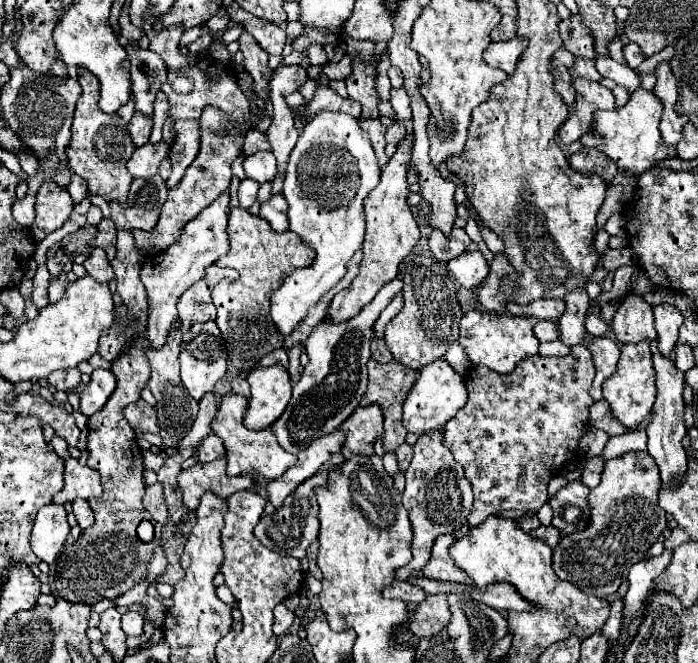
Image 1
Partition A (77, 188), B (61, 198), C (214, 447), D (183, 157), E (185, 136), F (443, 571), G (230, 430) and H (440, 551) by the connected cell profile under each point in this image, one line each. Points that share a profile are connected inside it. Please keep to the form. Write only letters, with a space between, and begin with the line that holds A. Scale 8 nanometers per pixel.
A
B
C
D E
F H
G

